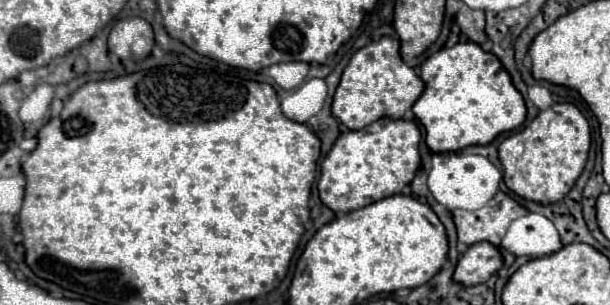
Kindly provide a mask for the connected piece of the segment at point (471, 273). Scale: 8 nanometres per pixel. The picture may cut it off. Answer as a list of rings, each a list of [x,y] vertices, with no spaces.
[[[477,242],[461,254],[453,272],[453,282],[463,286],[483,284],[501,268],[501,264],[503,260],[499,248],[489,242]]]

